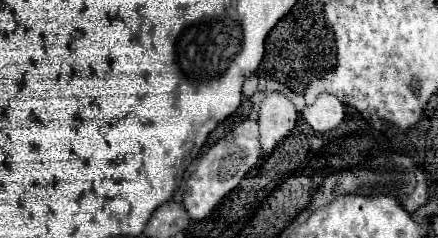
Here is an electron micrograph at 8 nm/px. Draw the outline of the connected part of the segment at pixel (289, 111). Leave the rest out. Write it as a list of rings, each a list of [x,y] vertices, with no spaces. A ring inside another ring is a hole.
[[[284,93],[266,95],[258,111],[260,143],[264,153],[272,153],[272,149],[292,131],[296,119],[298,119],[298,111]]]

